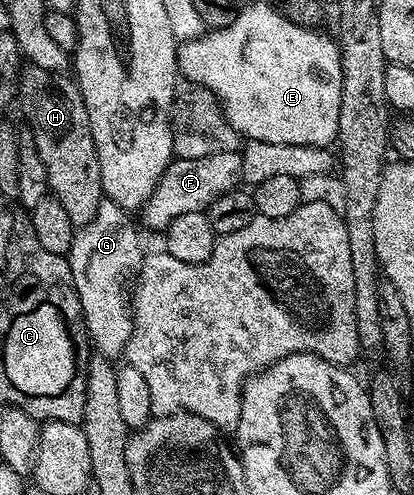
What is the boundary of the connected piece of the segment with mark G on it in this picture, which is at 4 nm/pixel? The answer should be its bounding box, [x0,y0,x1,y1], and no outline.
[67,198,143,360]

